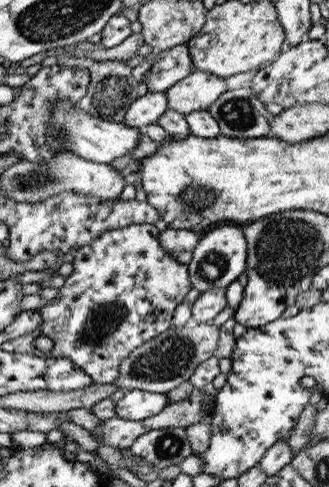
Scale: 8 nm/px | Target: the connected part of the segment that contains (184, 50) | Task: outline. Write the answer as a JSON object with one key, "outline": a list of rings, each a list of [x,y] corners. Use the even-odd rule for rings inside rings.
{"outline":[[[178,45],[156,52],[158,56],[142,76],[148,93],[165,91],[194,72],[189,50],[187,45]]]}

